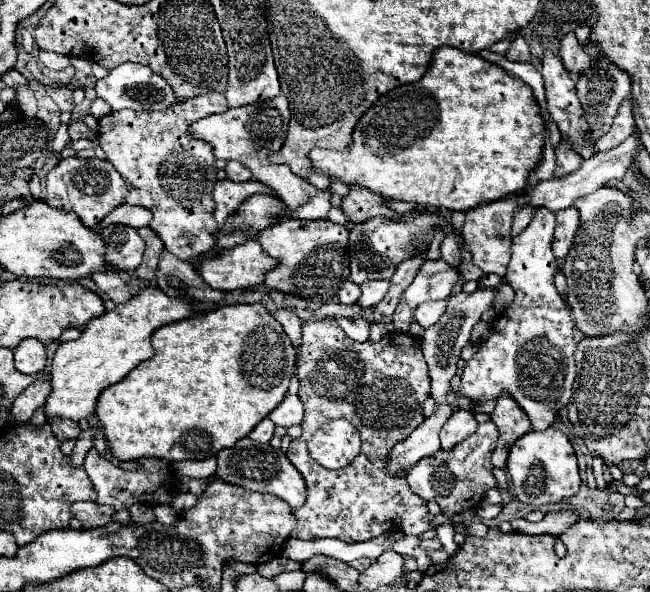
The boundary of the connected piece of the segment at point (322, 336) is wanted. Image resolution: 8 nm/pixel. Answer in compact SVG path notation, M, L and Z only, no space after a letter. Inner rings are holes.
M317 319L303 323L303 345L301 345L301 361L297 365L299 377L299 397L305 403L305 417L303 417L303 435L293 439L287 451L289 461L303 473L307 481L307 501L303 507L293 509L297 519L291 537L299 539L321 539L321 537L335 537L345 543L369 541L383 531L393 527L405 531L407 535L421 535L429 529L436 528L443 520L450 517L440 513L434 522L428 520L428 508L425 502L411 493L405 477L387 477L383 473L383 457L387 457L387 449L395 445L395 441L403 441L407 433L411 433L423 421L423 401L429 397L431 391L431 375L423 357L421 339L411 337L409 333L387 333L379 343L357 343L351 341L341 325L335 319ZM331 419L347 419L361 435L361 453L341 469L325 469L317 461L311 461L307 451L307 439L315 435L315 431L331 421Z

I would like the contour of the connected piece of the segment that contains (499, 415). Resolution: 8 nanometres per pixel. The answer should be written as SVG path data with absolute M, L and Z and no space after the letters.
M501 393L501 397L497 397L497 405L491 413L491 421L499 429L499 441L491 455L491 463L493 463L493 467L503 469L511 445L523 433L531 431L531 421L529 421L527 413L519 407L519 403L509 393Z

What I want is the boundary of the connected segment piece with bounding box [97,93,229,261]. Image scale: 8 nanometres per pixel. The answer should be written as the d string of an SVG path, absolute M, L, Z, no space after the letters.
M207 93L207 95L195 97L191 101L179 101L177 105L171 105L163 111L121 109L121 111L113 111L99 119L97 139L99 139L101 149L107 155L107 161L123 175L123 179L127 179L127 183L131 183L135 187L135 191L131 191L127 195L127 203L153 211L153 219L151 219L149 227L163 239L165 249L183 261L195 259L203 251L205 253L211 251L217 241L215 233L219 231L219 227L215 225L215 217L213 217L215 203L211 197L213 185L217 181L213 149L205 141L195 141L191 135L187 135L187 129L193 121L199 121L207 115L221 113L227 109L229 109L229 105L223 95Z

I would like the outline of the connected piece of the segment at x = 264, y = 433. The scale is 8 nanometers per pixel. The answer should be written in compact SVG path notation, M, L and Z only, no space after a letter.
M265 417L265 419L249 433L249 437L251 437L253 441L259 441L259 443L269 443L271 437L273 437L273 429L275 429L275 425L269 421L269 417Z

